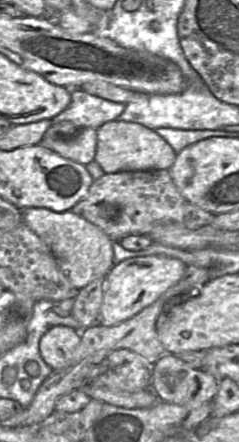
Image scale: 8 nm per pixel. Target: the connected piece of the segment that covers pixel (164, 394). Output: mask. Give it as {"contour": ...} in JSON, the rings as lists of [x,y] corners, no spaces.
{"contour":[[[164,353],[151,366],[151,385],[160,401],[197,408],[214,399],[219,381],[203,369],[194,369],[173,354]]]}

